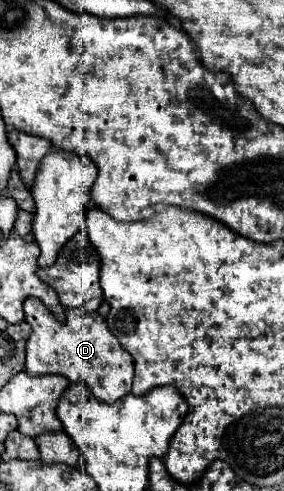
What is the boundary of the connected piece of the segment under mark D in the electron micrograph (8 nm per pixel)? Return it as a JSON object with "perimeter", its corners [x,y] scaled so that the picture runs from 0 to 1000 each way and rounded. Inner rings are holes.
{"perimeter":[[[95,607],[88,652],[109,660],[109,684],[95,688],[88,709],[88,754],[102,762],[215,762],[250,778],[292,774],[356,819],[405,819],[433,811],[433,802],[461,798],[475,733],[377,672],[377,656],[356,640],[320,640],[292,627],[243,627],[229,635],[229,656],[215,656],[151,623],[137,607]]]}

